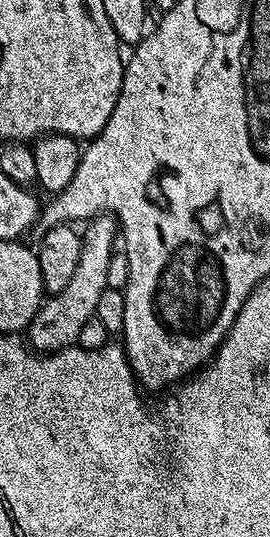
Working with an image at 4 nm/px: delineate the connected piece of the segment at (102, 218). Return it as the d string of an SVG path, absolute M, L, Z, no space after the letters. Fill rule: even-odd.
M93 215L86 220L81 234L81 257L77 260L77 266L69 285L61 289L61 293L44 298L39 311L33 317L25 332L25 339L36 352L50 353L63 351L66 347L74 347L85 326L85 321L95 317L97 300L101 293L105 293L108 287L106 273L109 261L117 252L117 236L120 234L118 222L113 215Z

